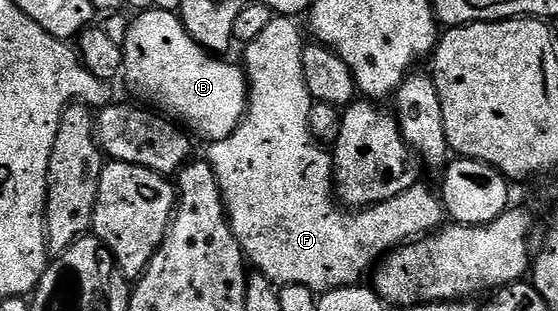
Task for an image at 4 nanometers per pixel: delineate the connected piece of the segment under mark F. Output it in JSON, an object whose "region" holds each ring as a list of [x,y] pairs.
{"region":[[[273,16],[269,20],[269,24],[263,31],[257,35],[257,40],[246,43],[241,59],[242,65],[245,67],[247,75],[247,113],[243,115],[243,121],[239,123],[239,127],[231,133],[229,137],[220,142],[212,142],[206,147],[207,154],[205,160],[213,168],[213,172],[217,176],[217,184],[221,188],[221,196],[223,197],[223,207],[227,209],[227,221],[231,224],[233,236],[239,242],[239,246],[243,249],[243,253],[250,265],[254,267],[258,273],[266,276],[272,284],[279,286],[288,286],[289,284],[305,284],[305,288],[316,292],[326,292],[329,290],[339,290],[343,286],[354,286],[364,281],[363,277],[368,277],[369,271],[384,256],[391,253],[392,250],[418,239],[420,236],[426,236],[442,227],[445,222],[445,211],[438,193],[435,194],[429,187],[424,184],[417,184],[413,188],[409,188],[405,192],[401,192],[401,196],[397,196],[393,200],[385,200],[379,202],[375,206],[364,206],[362,208],[344,208],[337,201],[337,187],[333,181],[333,158],[330,153],[327,154],[322,145],[316,142],[311,136],[309,128],[309,112],[313,105],[313,99],[309,88],[305,84],[305,68],[301,68],[301,56],[305,39],[299,31],[299,26],[294,17],[291,16]]]}

